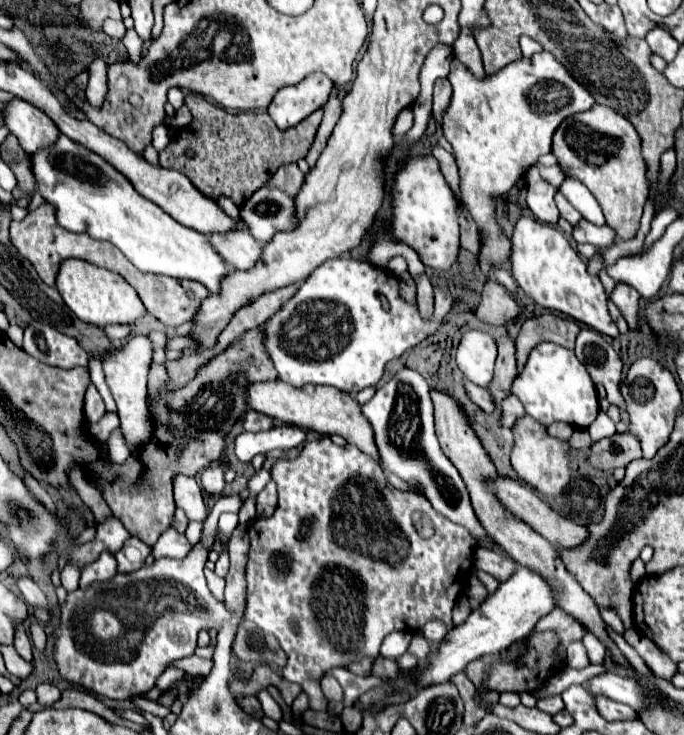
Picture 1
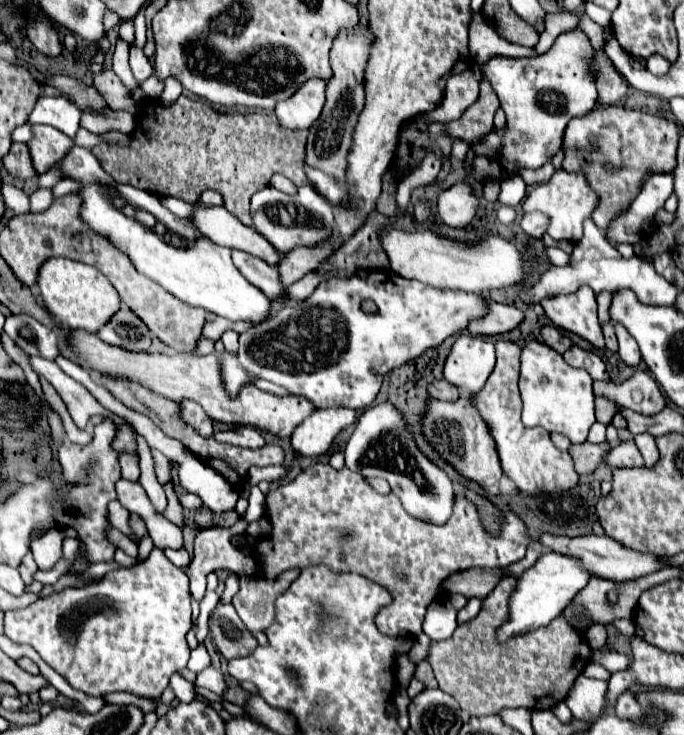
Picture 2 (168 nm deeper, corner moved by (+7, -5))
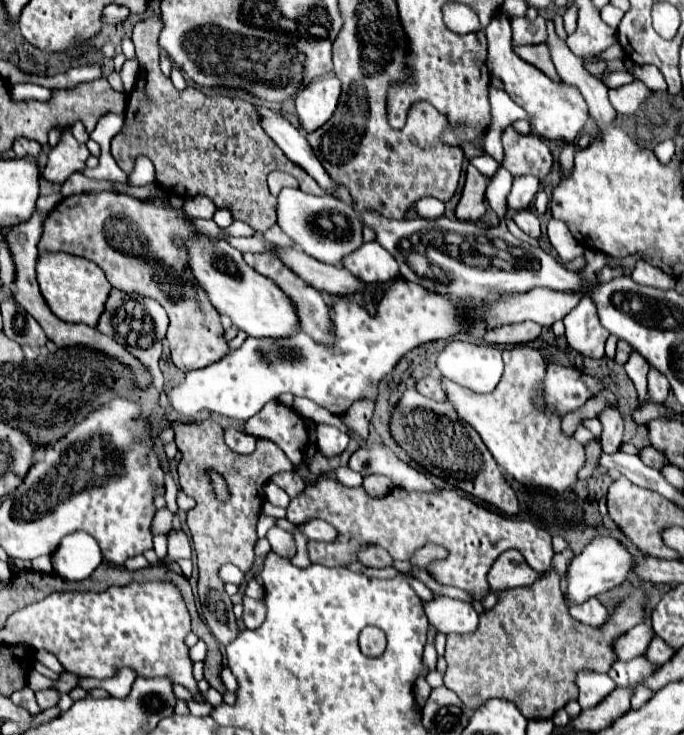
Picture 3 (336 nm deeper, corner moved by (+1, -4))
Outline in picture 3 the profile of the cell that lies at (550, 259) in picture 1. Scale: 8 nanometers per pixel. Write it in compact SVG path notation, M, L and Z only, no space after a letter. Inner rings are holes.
M583 297L579 305L571 313L567 313L563 323L565 337L575 351L593 359L601 359L605 355L605 341L609 333L599 323L595 301Z

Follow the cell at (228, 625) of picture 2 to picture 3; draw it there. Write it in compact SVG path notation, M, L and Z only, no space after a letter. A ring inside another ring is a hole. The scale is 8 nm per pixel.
M205 419L201 423L171 421L169 427L175 431L177 449L183 453L183 459L179 463L181 491L197 501L195 509L187 513L187 527L191 531L191 539L193 539L193 547L199 563L199 599L203 605L201 607L203 619L211 629L211 633L215 635L215 639L221 645L229 645L239 635L241 629L233 615L233 603L229 595L223 591L223 583L217 577L217 571L225 563L233 563L241 571L251 569L255 561L253 547L257 541L255 523L259 519L263 497L265 497L261 487L269 481L273 473L291 471L295 467L287 459L287 455L273 441L267 441L267 439L259 439L257 449L251 455L233 453L231 449L227 449L227 443L223 439L223 427L213 419ZM205 469L215 469L223 473L231 491L229 501L217 501L213 497Z

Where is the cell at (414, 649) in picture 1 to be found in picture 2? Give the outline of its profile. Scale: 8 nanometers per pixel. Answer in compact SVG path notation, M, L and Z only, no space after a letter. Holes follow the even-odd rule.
M505 576L495 590L483 600L483 608L475 620L457 626L455 634L449 640L433 642L429 650L427 662L433 666L435 678L439 688L451 694L459 706L469 712L471 716L485 716L485 714L499 714L503 708L527 708L527 710L549 710L561 700L567 698L569 690L573 688L577 676L591 660L591 646L585 640L585 634L575 630L563 616L557 616L547 626L537 628L531 634L519 634L517 638L509 638L507 642L497 640L497 630L503 622L509 620L509 598L513 588L517 586L519 576Z

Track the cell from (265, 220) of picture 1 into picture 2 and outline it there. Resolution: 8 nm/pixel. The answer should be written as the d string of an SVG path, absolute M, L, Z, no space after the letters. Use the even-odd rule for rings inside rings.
M309 184L297 190L297 194L293 196L283 194L273 186L267 186L265 190L257 192L251 198L251 216L253 216L255 230L261 236L265 236L279 252L289 252L295 246L317 246L325 242L335 228L333 208Z

